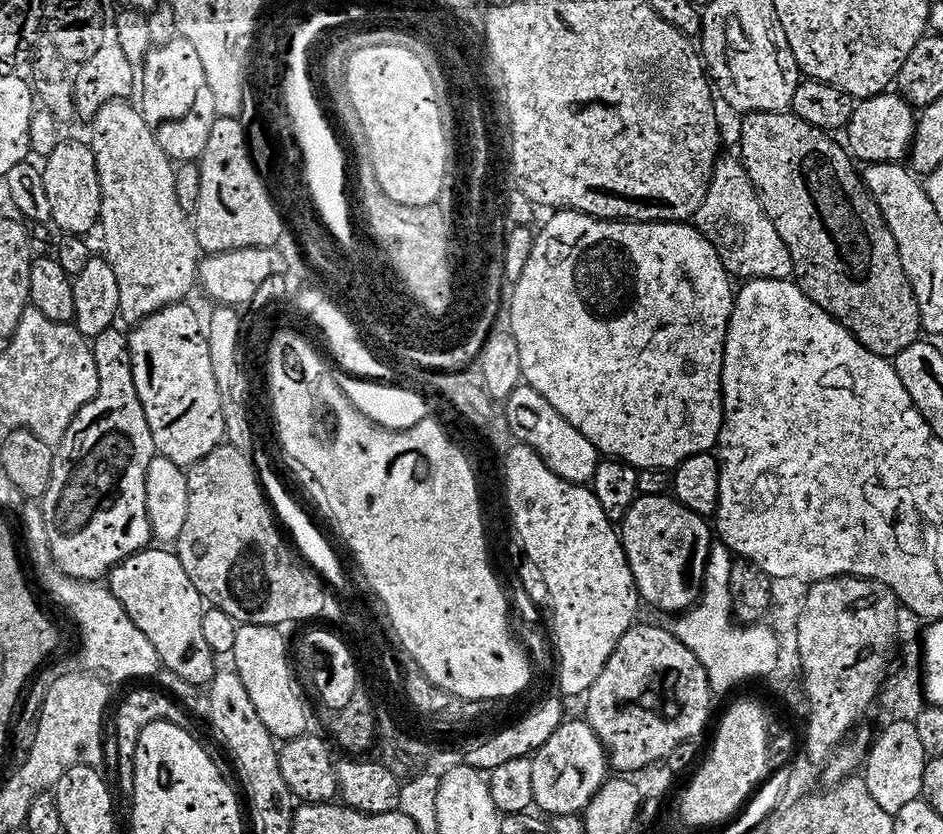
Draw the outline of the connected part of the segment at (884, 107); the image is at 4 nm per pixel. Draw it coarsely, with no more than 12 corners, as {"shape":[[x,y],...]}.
{"shape":[[901,95],[853,107],[847,151],[861,165],[903,161],[916,133]]}

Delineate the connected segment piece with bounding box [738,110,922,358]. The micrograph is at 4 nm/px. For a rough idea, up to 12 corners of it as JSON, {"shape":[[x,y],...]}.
{"shape":[[750,112],[738,160],[794,283],[876,356],[922,325],[831,135]]}

